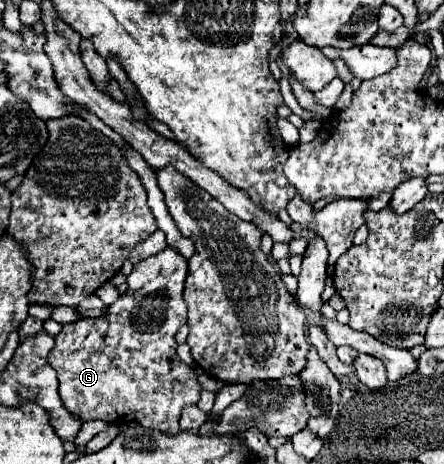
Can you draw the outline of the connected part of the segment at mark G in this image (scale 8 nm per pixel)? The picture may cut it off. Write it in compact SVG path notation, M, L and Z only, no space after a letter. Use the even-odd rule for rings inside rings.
M165 248L135 266L127 278L129 292L109 306L107 318L83 318L63 326L61 334L55 336L55 348L49 354L49 364L57 372L59 394L69 412L79 416L83 422L105 420L115 424L123 420L137 420L145 428L177 434L181 410L189 404L197 404L201 392L193 368L179 360L175 342L179 326L187 322L187 306L183 300L187 270L187 258L175 248Z

